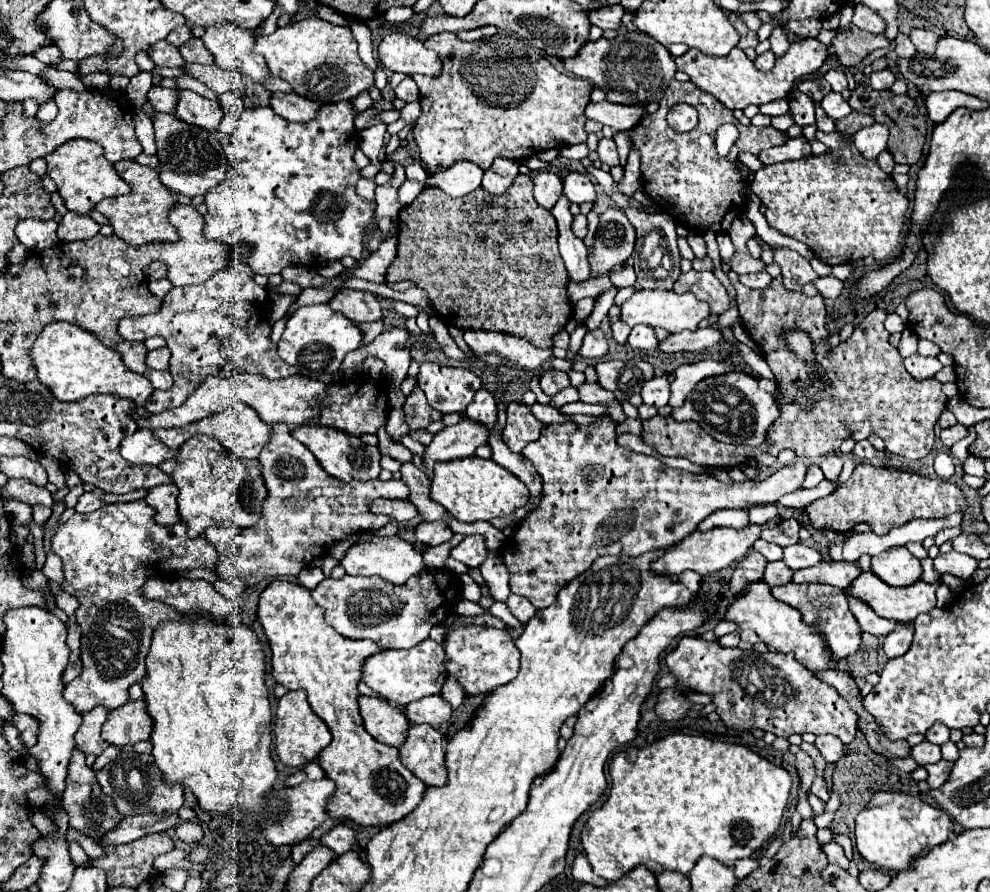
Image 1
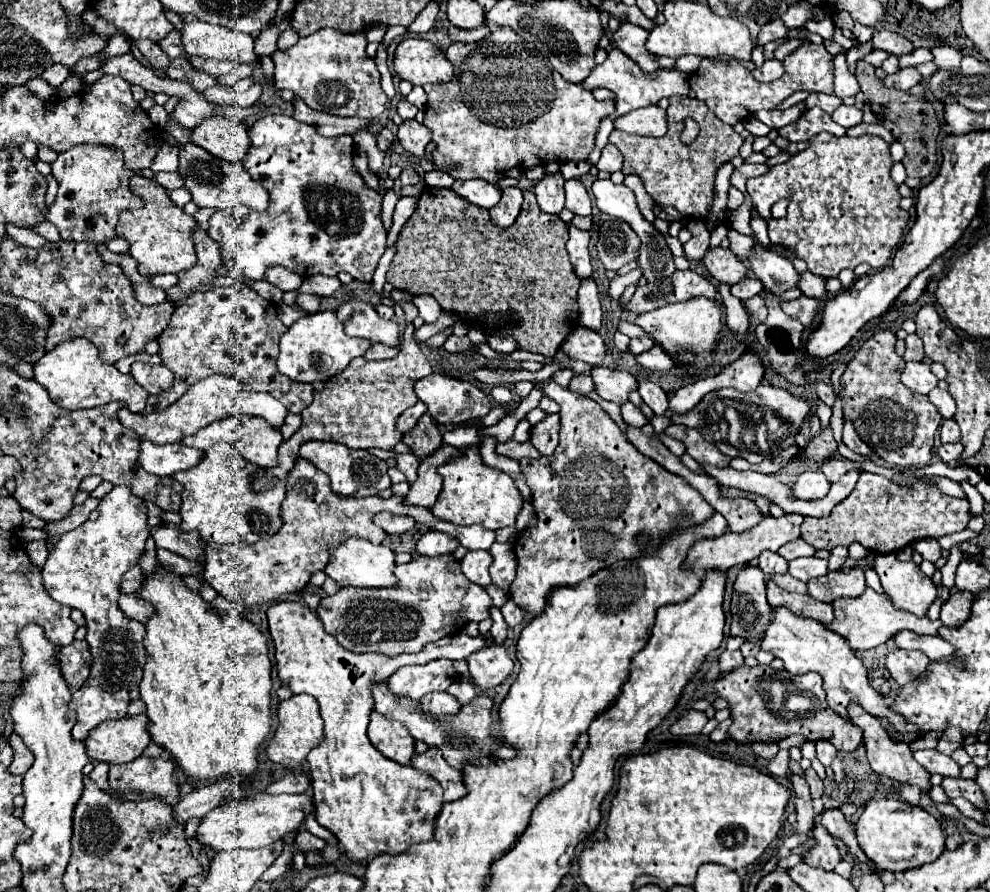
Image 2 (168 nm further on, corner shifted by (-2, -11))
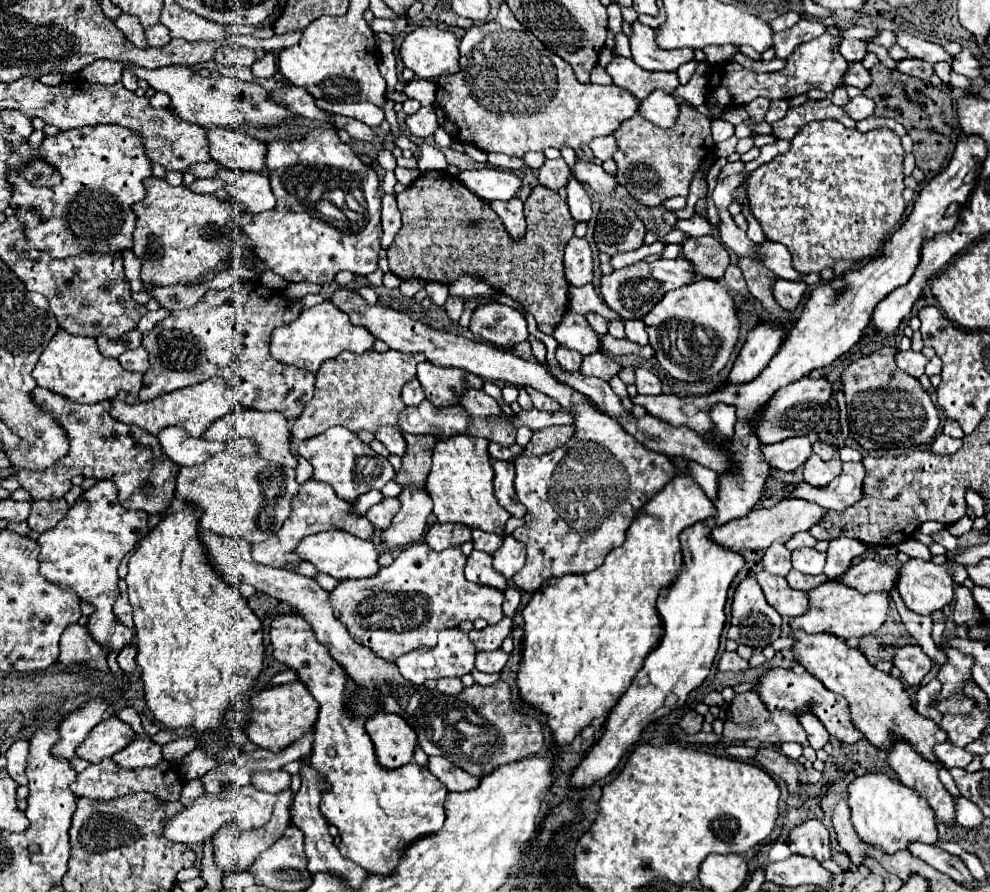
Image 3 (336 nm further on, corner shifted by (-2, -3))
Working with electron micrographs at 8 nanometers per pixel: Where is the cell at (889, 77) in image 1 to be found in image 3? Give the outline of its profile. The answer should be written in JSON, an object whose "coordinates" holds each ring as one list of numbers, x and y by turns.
{"coordinates":[[907,58,907,60,901,60,897,64,897,70,907,74,907,76,915,76,915,78,921,78,921,80,929,80,933,76,933,66,929,62,923,62,923,60,917,60,917,58]]}

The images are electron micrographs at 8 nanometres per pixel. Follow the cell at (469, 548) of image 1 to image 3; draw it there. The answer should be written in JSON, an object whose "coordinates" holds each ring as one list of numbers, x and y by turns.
{"coordinates":[[473,550,471,556,467,558,465,578,469,582,483,584,483,586,491,586,491,588,497,588,501,592,505,592,505,588,509,586,509,582,505,580,505,576,501,576,501,572,497,572,493,568,491,556,485,554,485,552,479,552,479,550]]}

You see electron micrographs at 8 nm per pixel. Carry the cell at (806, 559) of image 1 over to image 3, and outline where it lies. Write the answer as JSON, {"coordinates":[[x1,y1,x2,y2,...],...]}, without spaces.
{"coordinates":[[799,548,793,552,793,568,803,574,821,574,825,566,825,554,815,548]]}

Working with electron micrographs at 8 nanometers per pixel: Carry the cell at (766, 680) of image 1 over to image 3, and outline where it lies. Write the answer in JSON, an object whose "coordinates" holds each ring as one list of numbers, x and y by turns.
{"coordinates":[[775,668,771,672,767,672,759,682,757,682,757,688,755,688,763,702,767,704,769,710,789,710,793,714,797,712,813,712,821,724,827,728,827,732,837,738,839,742,847,742,847,744,853,744,857,740,863,738,863,734,851,724,849,720,849,706,847,706,847,700,843,696,837,696,835,692,829,692,821,680,817,680,813,674,809,672,803,672,803,674,795,674,793,670,783,670,783,668]]}

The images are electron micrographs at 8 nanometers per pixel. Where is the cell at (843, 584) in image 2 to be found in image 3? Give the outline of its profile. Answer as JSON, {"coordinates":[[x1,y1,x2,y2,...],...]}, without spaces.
{"coordinates":[[865,558,861,564,853,564,839,582,859,592,889,592,897,584,897,572,893,566]]}

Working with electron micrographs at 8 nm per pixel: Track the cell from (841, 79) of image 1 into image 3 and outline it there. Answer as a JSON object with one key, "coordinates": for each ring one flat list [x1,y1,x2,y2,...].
{"coordinates":[[861,62,851,64,849,70,847,70,847,74,845,74,843,78,845,78,845,84,855,86,855,88,859,88,859,90,865,90,865,88,871,84,871,74,869,74,869,70,863,68]]}

